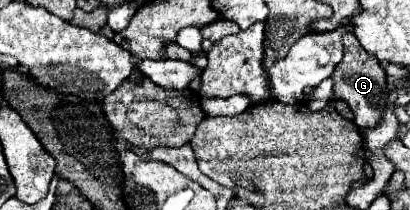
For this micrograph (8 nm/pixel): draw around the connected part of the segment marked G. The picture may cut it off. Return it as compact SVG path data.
M347 32L343 34L343 60L337 64L335 72L333 72L333 96L341 98L349 104L349 108L355 114L355 124L363 130L363 128L371 128L375 126L375 122L379 122L385 104L389 102L389 92L385 86L385 70L381 68L381 64L377 62L375 56L371 56L369 52L363 50L363 46L359 44L359 40L355 38L355 34Z

